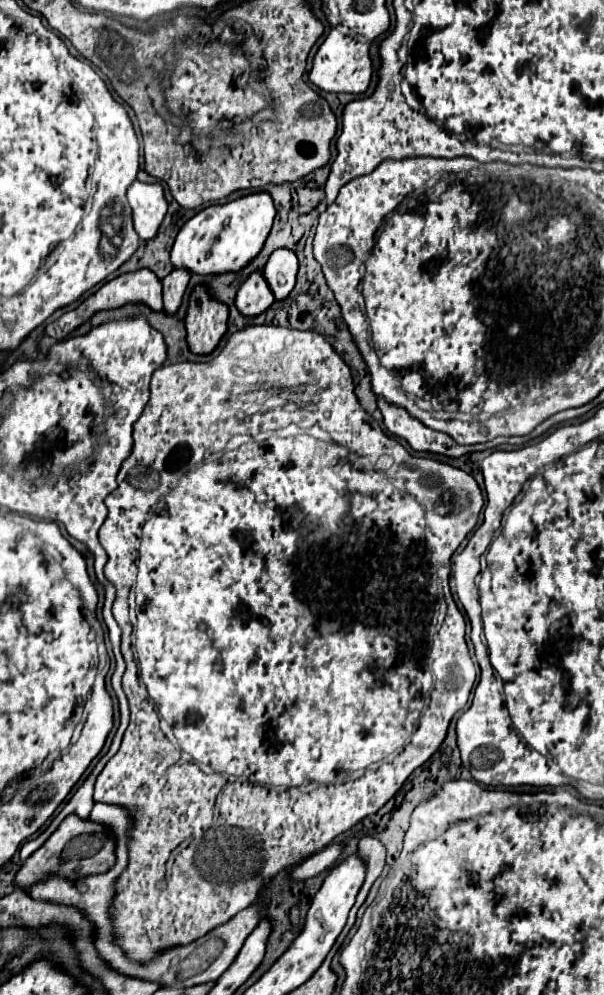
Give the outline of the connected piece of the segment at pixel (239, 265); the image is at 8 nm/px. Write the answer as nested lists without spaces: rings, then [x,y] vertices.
[[[252,193],[226,205],[210,205],[198,211],[178,231],[170,263],[174,269],[186,269],[196,275],[236,273],[244,269],[260,251],[272,229],[276,209],[268,193]]]

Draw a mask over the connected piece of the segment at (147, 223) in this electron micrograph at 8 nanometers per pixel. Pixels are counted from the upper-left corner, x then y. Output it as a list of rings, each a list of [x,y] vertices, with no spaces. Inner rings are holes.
[[[134,181],[128,189],[128,201],[132,207],[134,229],[142,241],[148,241],[156,235],[164,215],[166,215],[166,199],[160,183],[140,183]]]

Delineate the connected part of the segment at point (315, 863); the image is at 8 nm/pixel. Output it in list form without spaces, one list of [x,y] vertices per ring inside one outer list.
[[[330,845],[328,849],[312,855],[300,867],[296,867],[294,873],[292,873],[292,877],[294,879],[308,879],[308,877],[314,877],[314,875],[330,869],[336,863],[340,851],[342,851],[342,845]]]

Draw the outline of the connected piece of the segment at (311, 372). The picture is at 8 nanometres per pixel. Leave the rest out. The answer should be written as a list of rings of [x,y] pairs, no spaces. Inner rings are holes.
[[[256,325],[256,327],[248,327],[244,331],[238,331],[230,337],[228,345],[224,347],[224,351],[220,355],[216,355],[210,363],[176,363],[176,365],[168,365],[168,367],[160,367],[156,369],[156,373],[152,375],[150,381],[150,401],[144,407],[144,413],[140,415],[140,419],[134,425],[132,431],[134,437],[134,445],[132,445],[132,453],[128,455],[128,459],[122,463],[120,475],[118,475],[118,489],[114,489],[110,493],[110,497],[105,499],[105,505],[108,509],[108,515],[102,527],[100,527],[100,545],[104,547],[106,555],[108,555],[108,563],[104,567],[104,575],[108,577],[108,581],[114,583],[116,587],[116,601],[112,607],[114,619],[118,621],[118,625],[122,627],[121,636],[121,653],[126,662],[126,670],[124,677],[122,677],[122,685],[130,703],[130,725],[124,733],[122,745],[118,749],[118,753],[106,763],[104,771],[98,775],[96,779],[96,791],[94,791],[94,801],[96,803],[108,803],[108,805],[122,805],[132,813],[132,827],[126,831],[128,835],[128,867],[122,871],[122,875],[116,879],[116,889],[114,889],[114,897],[110,903],[110,913],[112,913],[112,933],[114,933],[114,943],[118,947],[122,947],[122,951],[126,953],[128,959],[138,961],[138,963],[148,963],[152,959],[156,959],[164,949],[172,949],[172,947],[180,947],[180,945],[188,945],[200,937],[204,937],[206,933],[210,933],[212,929],[224,925],[226,921],[230,921],[238,911],[246,909],[258,895],[260,889],[266,887],[266,883],[284,867],[294,865],[298,861],[302,861],[304,857],[312,855],[314,851],[326,847],[336,835],[348,831],[350,827],[354,827],[360,819],[376,813],[400,787],[402,783],[424,763],[432,757],[432,753],[440,747],[440,743],[446,737],[446,729],[450,725],[450,719],[462,711],[468,703],[468,698],[476,683],[476,669],[474,669],[474,662],[470,659],[468,653],[468,645],[464,639],[464,631],[466,631],[466,621],[462,617],[462,613],[458,611],[452,595],[450,595],[450,587],[448,587],[448,577],[450,577],[450,557],[452,553],[458,549],[458,545],[466,539],[466,535],[476,527],[478,523],[478,515],[480,509],[484,505],[482,493],[478,483],[474,481],[472,475],[448,465],[448,463],[440,463],[434,461],[430,457],[414,457],[410,455],[396,439],[388,437],[382,433],[380,425],[362,409],[362,405],[358,403],[356,395],[354,395],[354,383],[352,383],[352,375],[350,375],[350,367],[344,363],[344,359],[334,351],[334,347],[316,331],[298,331],[298,329],[286,329],[286,327],[270,327],[270,325]],[[248,393],[252,393],[252,403],[248,403],[248,409],[244,409],[244,405],[240,405],[240,397],[246,397]],[[264,393],[264,405],[256,405],[256,397]],[[134,589],[136,595],[136,625],[130,625],[128,619],[128,593]],[[156,705],[158,705],[158,713],[168,721],[168,725],[172,727],[174,739],[170,739],[162,729],[160,729],[160,719],[156,713]]]

